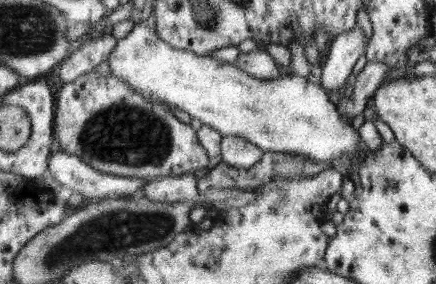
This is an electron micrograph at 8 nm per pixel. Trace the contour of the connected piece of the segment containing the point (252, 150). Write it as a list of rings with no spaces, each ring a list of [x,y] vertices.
[[[223,136],[220,144],[222,161],[235,168],[247,170],[259,163],[263,149],[244,138]]]

